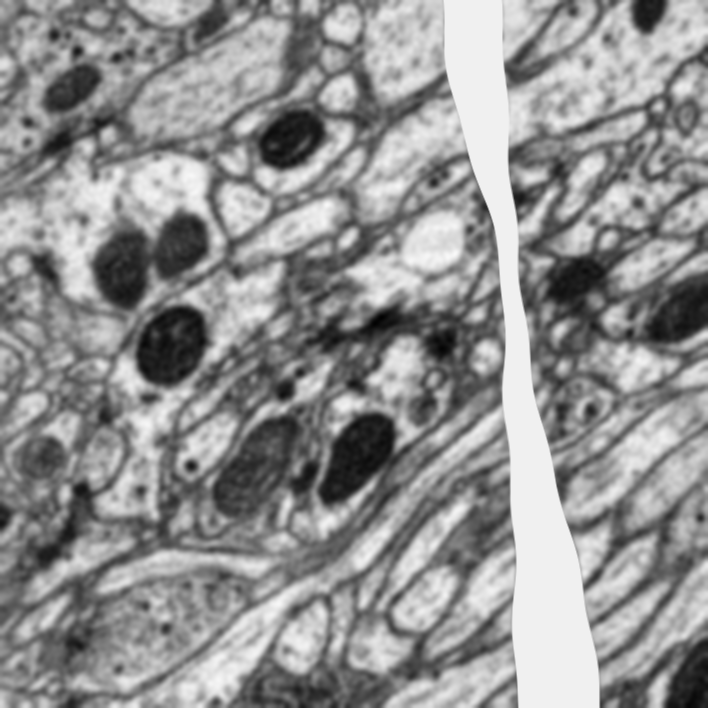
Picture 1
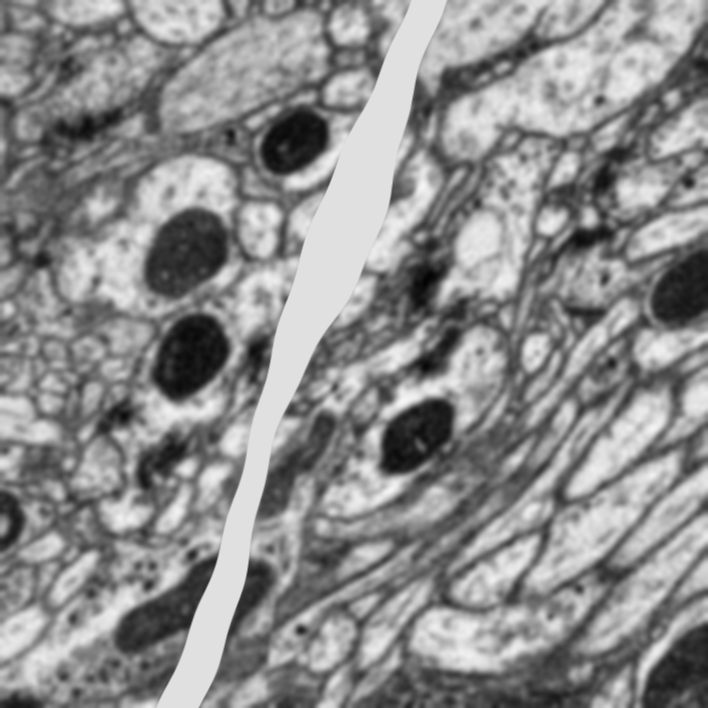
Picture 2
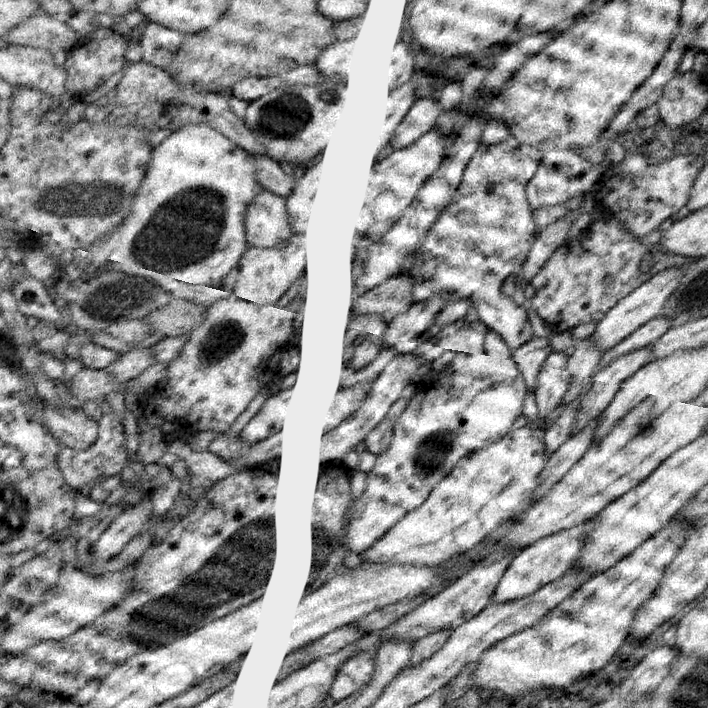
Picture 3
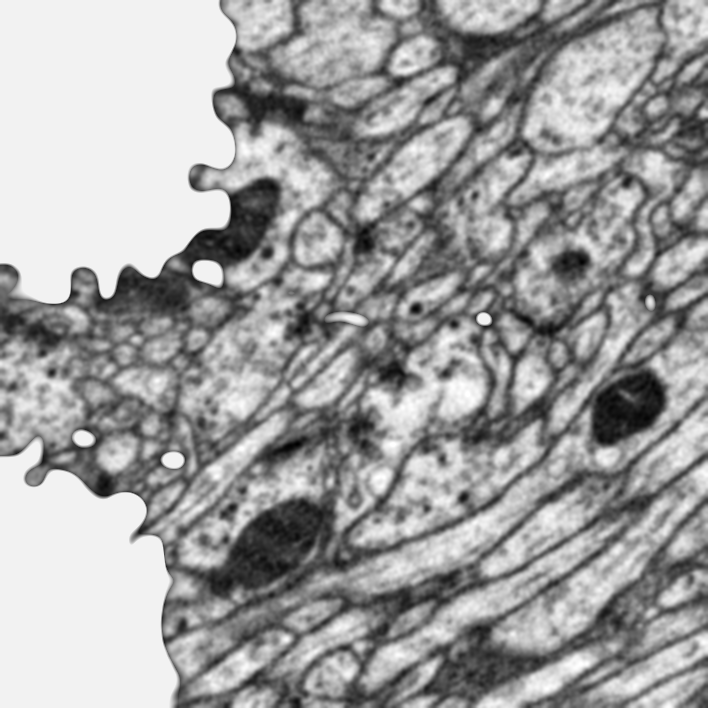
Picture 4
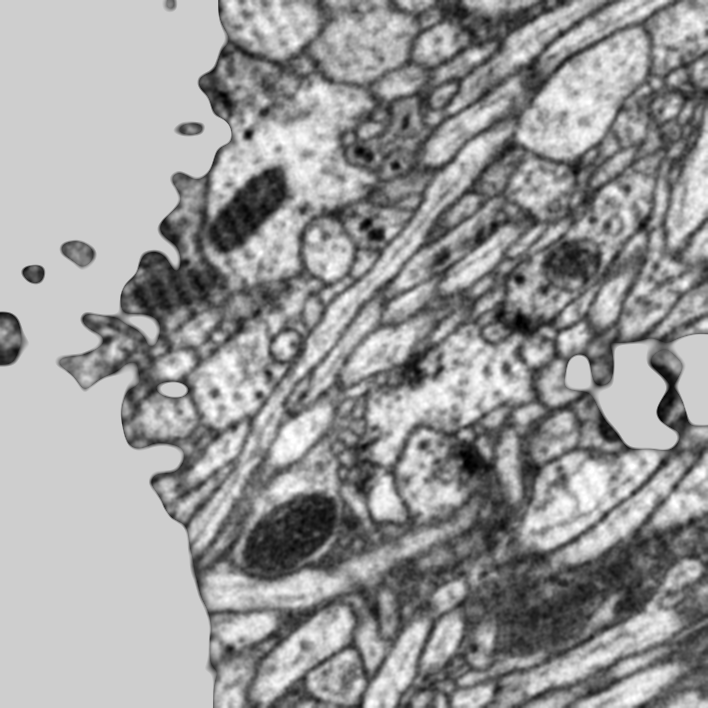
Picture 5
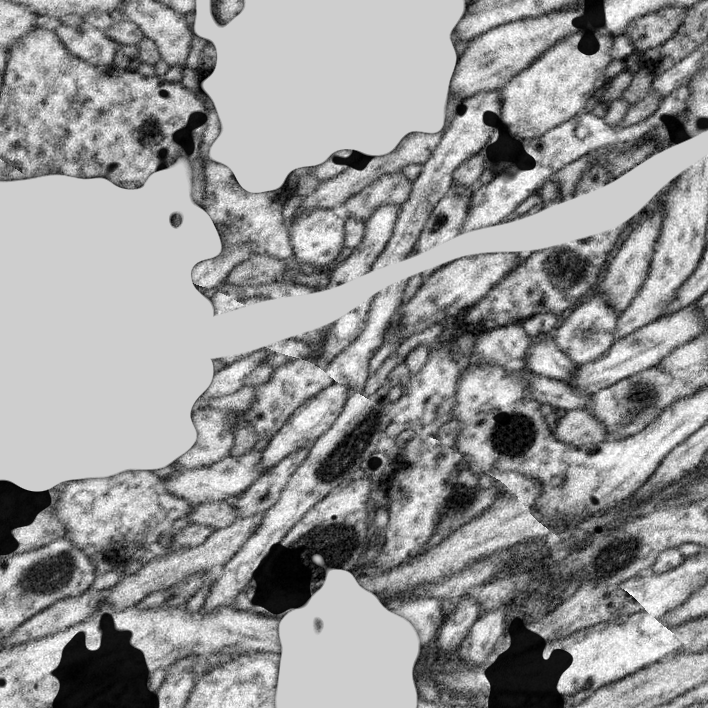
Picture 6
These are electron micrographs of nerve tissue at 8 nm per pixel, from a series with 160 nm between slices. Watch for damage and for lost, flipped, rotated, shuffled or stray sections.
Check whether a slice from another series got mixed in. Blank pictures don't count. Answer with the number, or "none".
none

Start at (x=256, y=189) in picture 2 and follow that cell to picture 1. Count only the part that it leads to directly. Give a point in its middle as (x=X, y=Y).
(x=236, y=157)

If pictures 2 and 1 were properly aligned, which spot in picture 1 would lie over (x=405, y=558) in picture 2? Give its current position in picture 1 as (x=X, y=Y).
(x=370, y=571)

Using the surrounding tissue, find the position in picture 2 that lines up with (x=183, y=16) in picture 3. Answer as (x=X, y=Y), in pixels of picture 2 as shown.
(x=203, y=37)

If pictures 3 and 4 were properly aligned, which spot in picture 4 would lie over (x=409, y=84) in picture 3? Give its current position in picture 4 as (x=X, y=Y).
(x=412, y=86)

